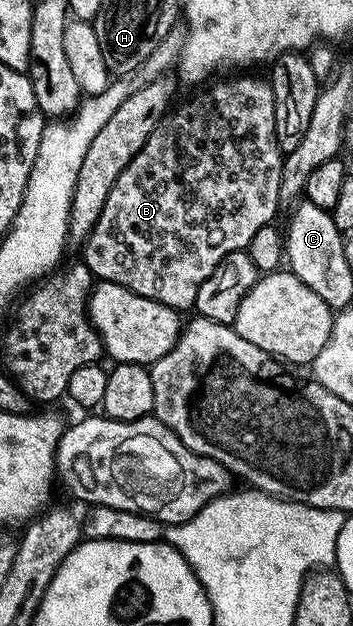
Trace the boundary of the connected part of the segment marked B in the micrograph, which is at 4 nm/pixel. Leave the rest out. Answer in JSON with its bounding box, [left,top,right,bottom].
[84,72,284,312]

